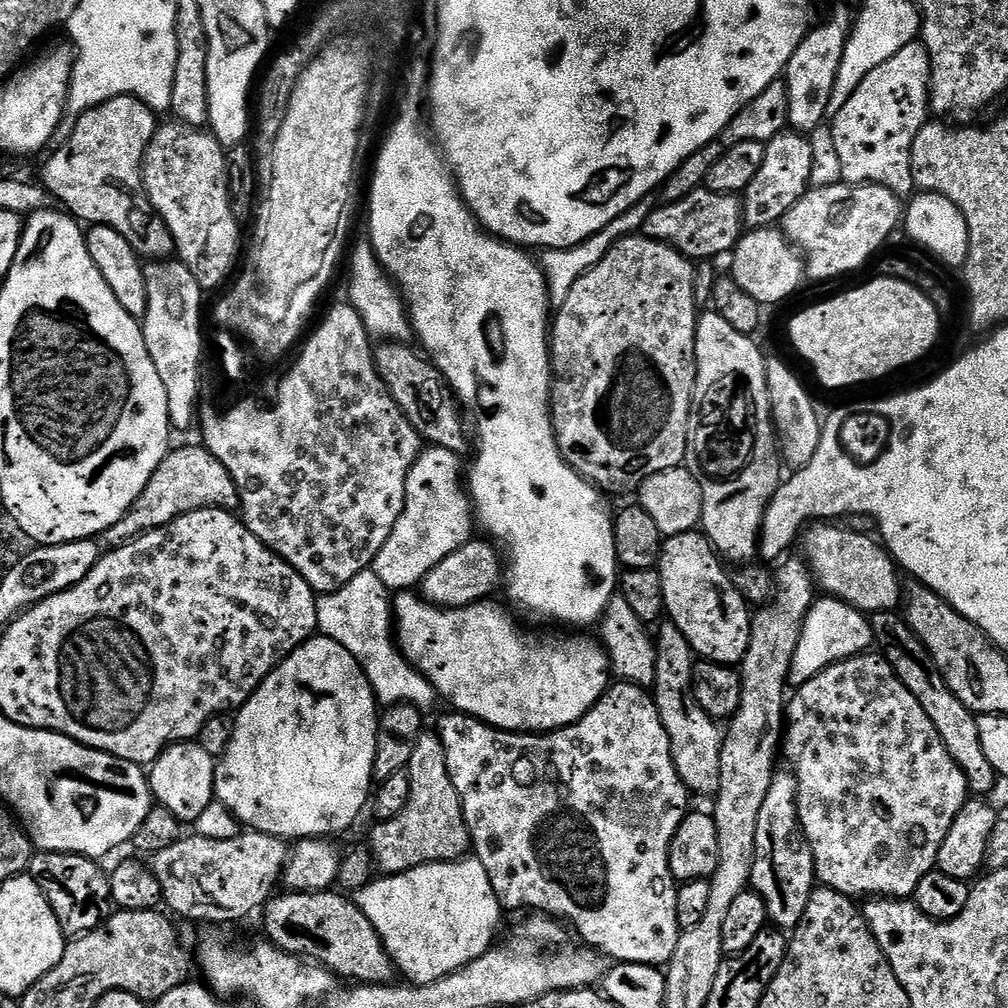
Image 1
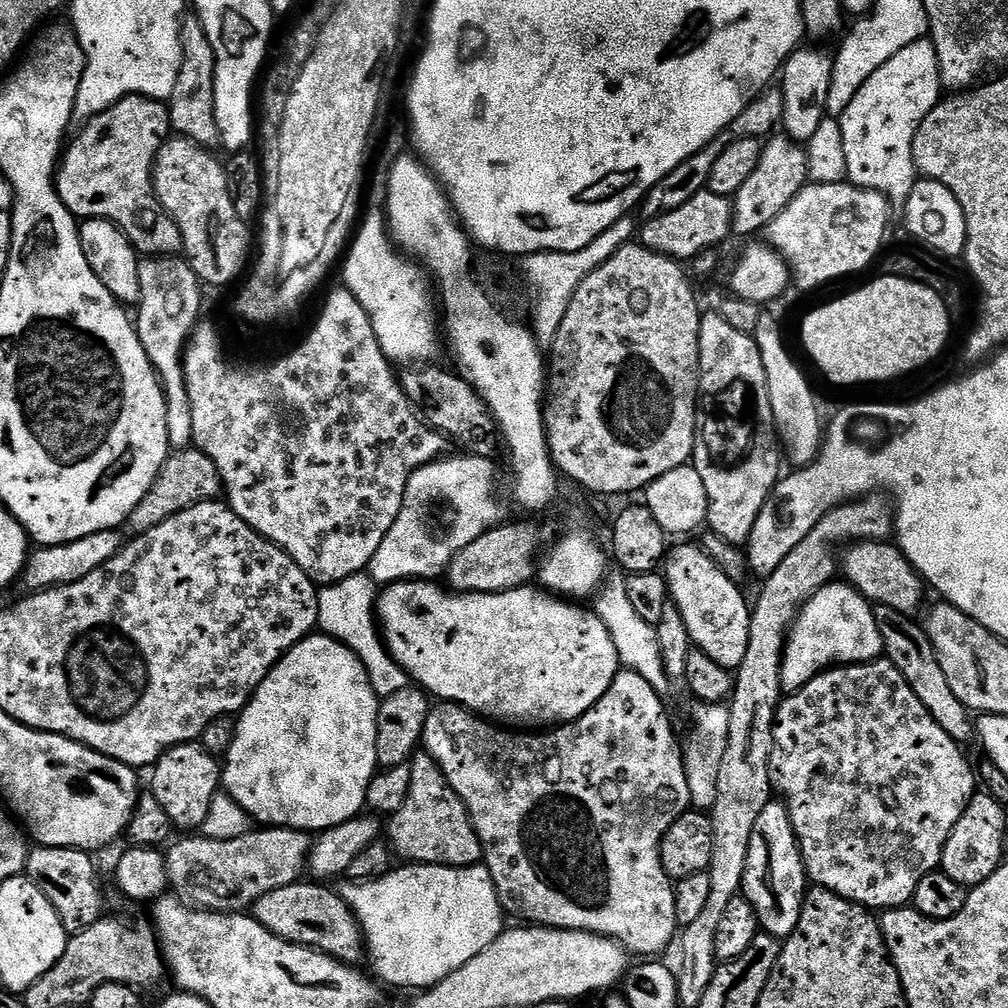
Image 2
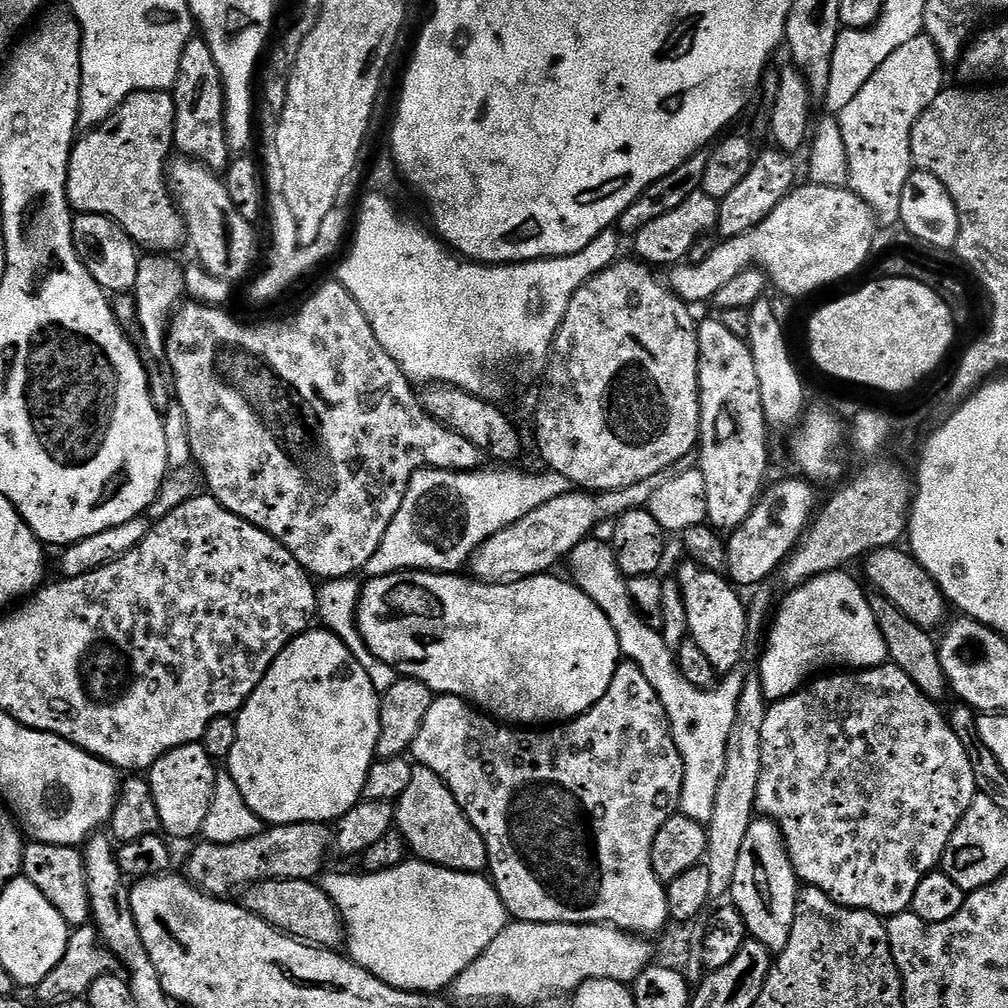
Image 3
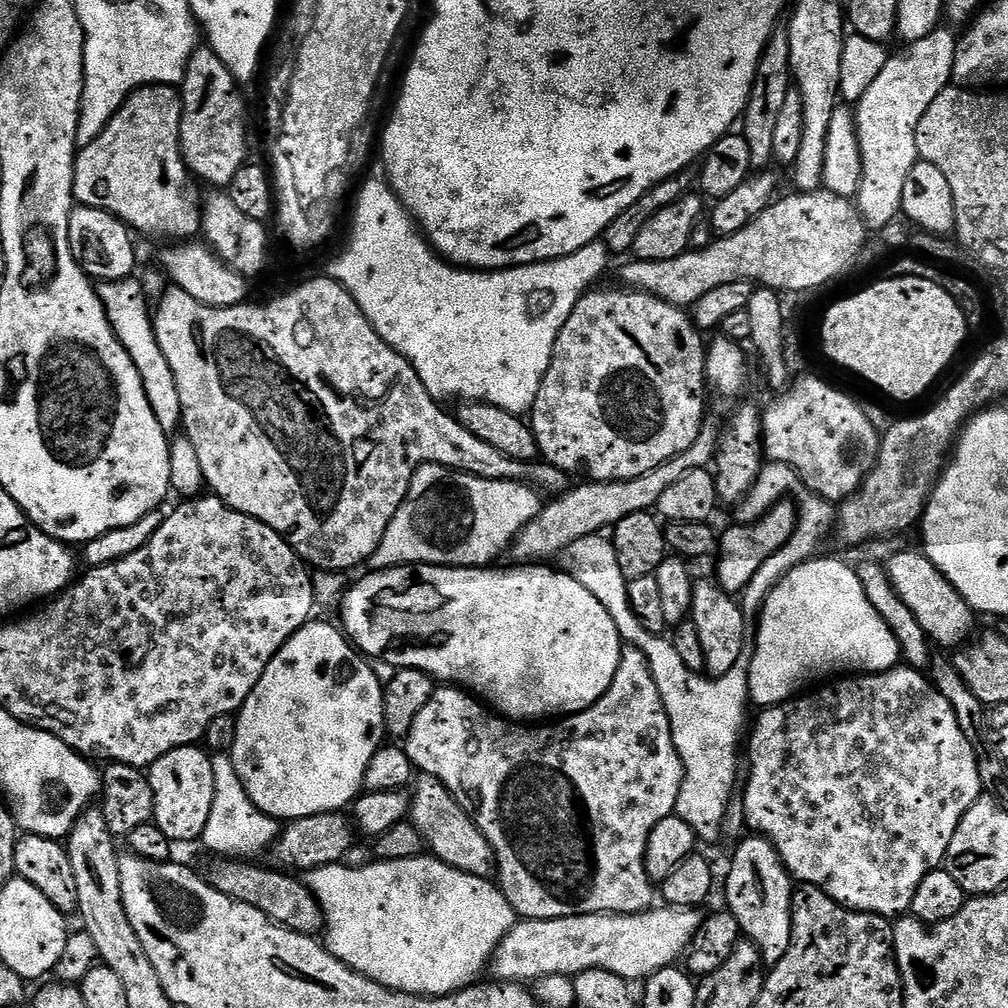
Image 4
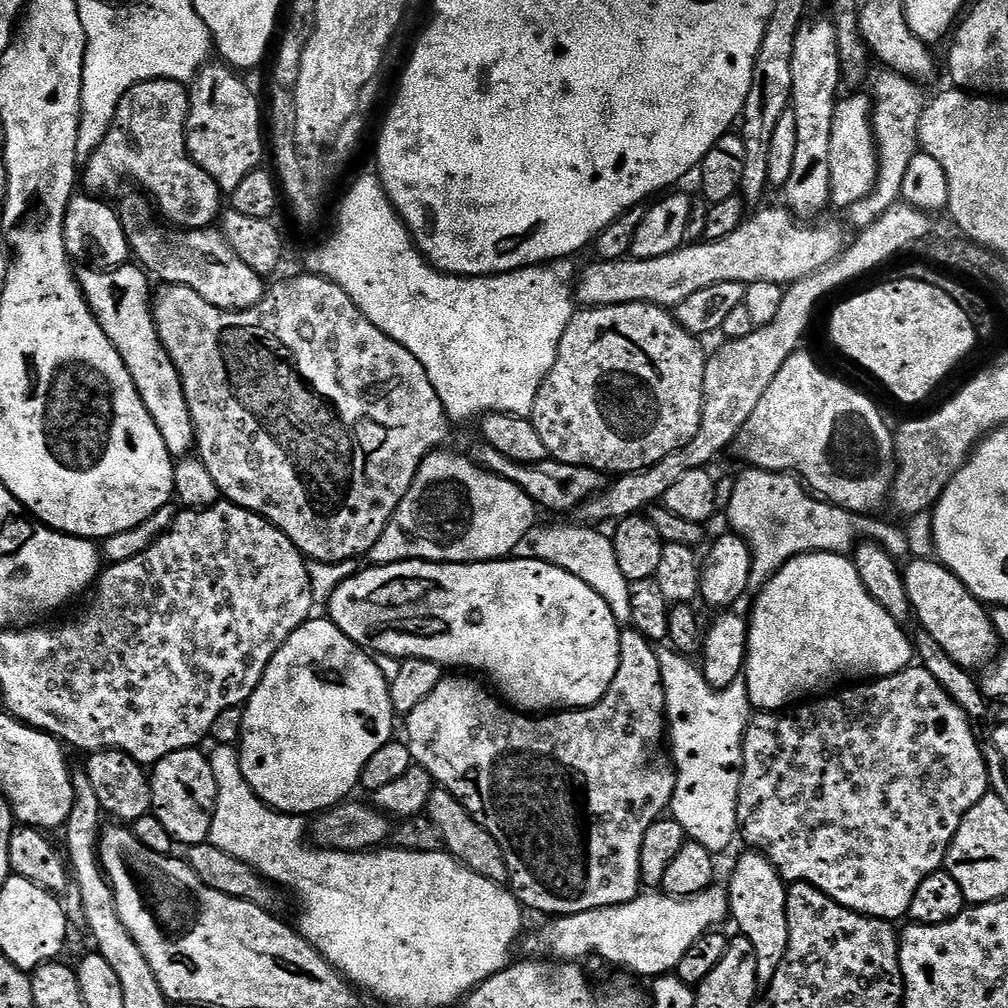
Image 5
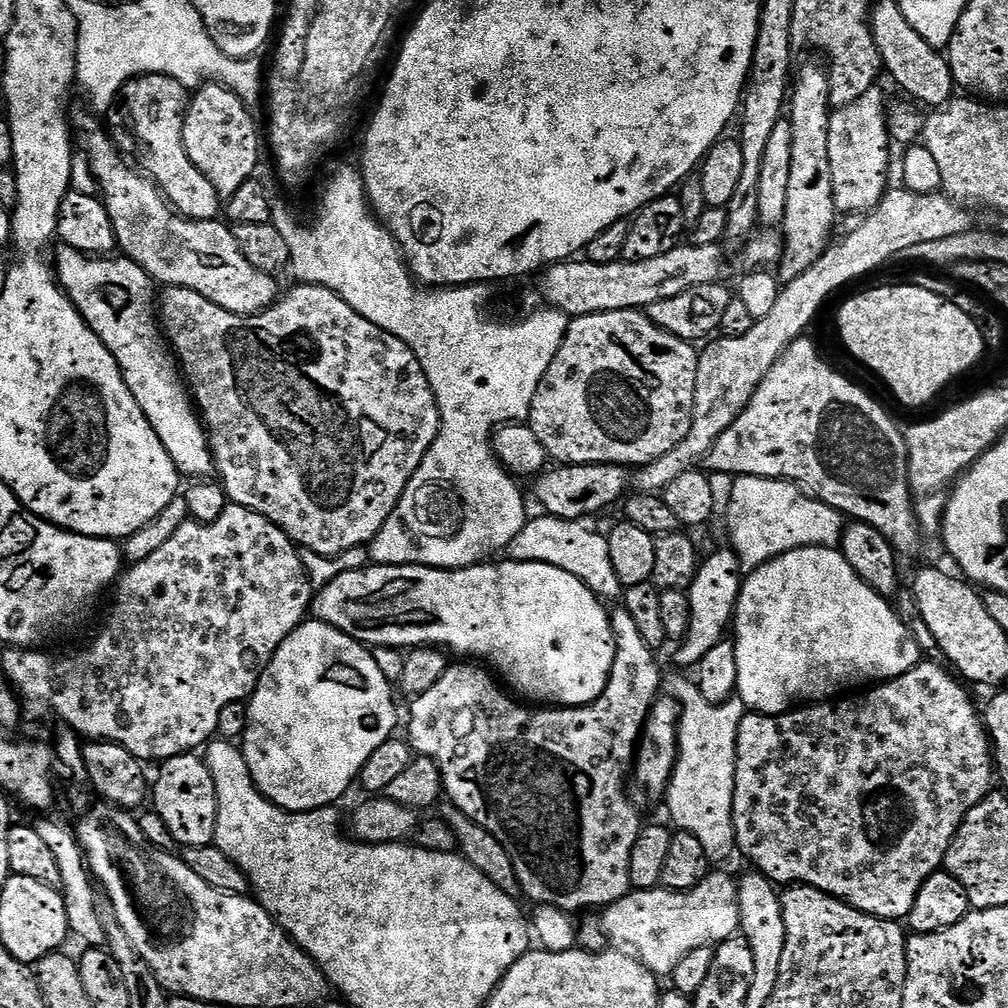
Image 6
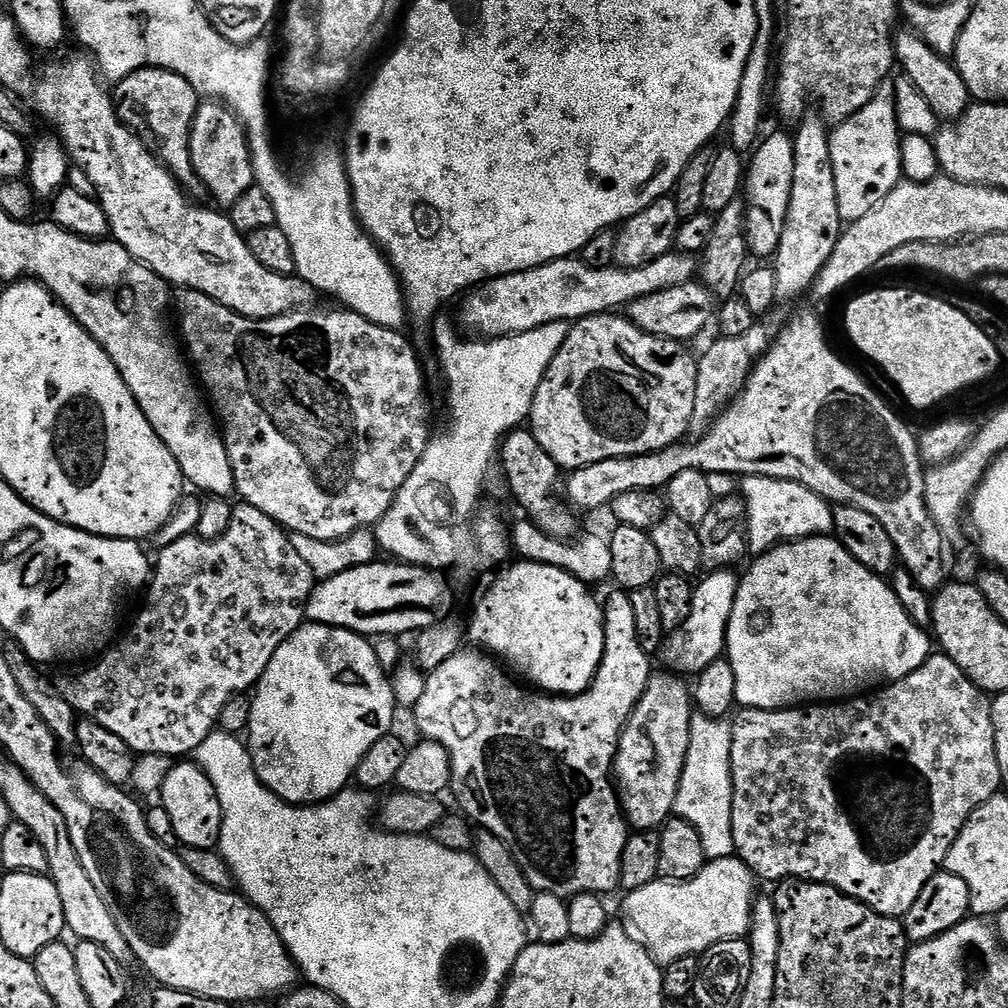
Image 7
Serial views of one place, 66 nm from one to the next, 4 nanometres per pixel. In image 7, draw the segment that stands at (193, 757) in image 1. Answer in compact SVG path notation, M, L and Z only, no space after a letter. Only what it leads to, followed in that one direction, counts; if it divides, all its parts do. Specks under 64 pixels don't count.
M176 762L167 769L164 781L160 784L159 803L170 814L177 841L183 846L195 848L216 848L220 842L222 830L222 806L214 790L214 782L200 769L195 762Z

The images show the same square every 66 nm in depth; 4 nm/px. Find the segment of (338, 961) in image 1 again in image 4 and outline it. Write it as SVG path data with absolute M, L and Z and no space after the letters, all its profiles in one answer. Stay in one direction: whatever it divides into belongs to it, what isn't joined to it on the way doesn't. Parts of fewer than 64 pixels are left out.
M220 860L216 863L218 864L209 866L206 879L214 886L214 890L226 894L226 898L234 898L234 902L246 902L246 906L254 906L254 910L262 910L266 918L270 918L275 924L280 924L292 932L300 932L310 937L323 933L324 912L303 879L272 866L258 868L252 865L255 864L252 862Z

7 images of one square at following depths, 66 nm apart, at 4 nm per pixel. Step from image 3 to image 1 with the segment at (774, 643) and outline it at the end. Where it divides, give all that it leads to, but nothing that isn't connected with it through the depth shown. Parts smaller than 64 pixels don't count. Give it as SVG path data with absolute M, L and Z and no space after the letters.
M832 596L817 599L808 609L804 623L800 625L798 646L794 650L794 658L788 671L789 685L799 686L810 682L810 678L832 664L865 655L873 644L872 621L865 613Z

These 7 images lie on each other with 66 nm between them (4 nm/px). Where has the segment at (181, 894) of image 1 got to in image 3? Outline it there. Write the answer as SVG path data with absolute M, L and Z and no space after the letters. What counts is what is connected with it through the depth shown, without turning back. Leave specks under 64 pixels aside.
M278 824L265 827L257 836L251 836L242 842L233 844L200 842L200 845L188 856L186 876L195 888L205 892L207 896L232 898L235 897L235 892L236 895L243 893L244 889L249 888L251 884L263 880L315 881L321 875L320 867L328 860L328 851L331 853L333 848L334 832L328 824Z

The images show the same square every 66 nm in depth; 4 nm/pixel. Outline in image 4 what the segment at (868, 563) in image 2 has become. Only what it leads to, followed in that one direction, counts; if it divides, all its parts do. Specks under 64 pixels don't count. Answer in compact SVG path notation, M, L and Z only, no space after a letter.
M923 551L896 552L886 560L886 567L898 598L902 598L910 614L918 618L918 626L922 626L922 630L933 645L941 644L944 648L955 650L973 635L972 607L964 601L962 594L958 594L958 590L954 590L952 583L940 573L934 562L930 562L930 558L925 556Z

